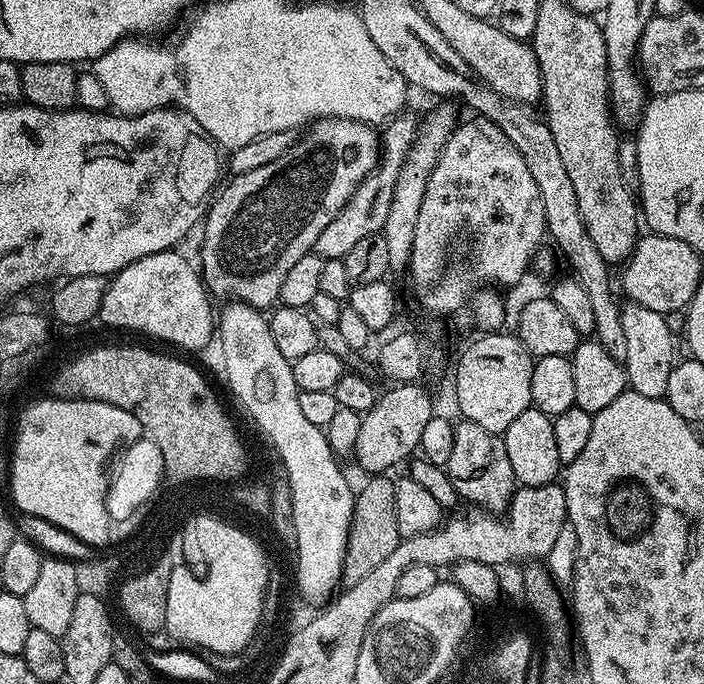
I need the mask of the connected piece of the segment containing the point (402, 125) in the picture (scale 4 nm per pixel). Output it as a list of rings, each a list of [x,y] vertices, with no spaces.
[[[409,114],[395,116],[382,128],[380,141],[380,160],[376,163],[376,169],[365,178],[354,190],[354,194],[342,206],[340,216],[318,234],[318,242],[314,249],[317,256],[325,260],[343,260],[346,254],[350,254],[351,248],[362,242],[362,238],[370,238],[375,232],[383,233],[386,214],[390,214],[390,204],[394,202],[394,186],[398,183],[398,174],[402,171],[402,164],[406,162],[406,156],[410,154],[410,148],[414,146],[418,120]]]

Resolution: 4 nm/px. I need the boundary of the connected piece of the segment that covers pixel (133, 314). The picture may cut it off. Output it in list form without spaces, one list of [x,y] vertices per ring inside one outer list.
[[[169,250],[150,254],[111,277],[104,290],[98,320],[99,323],[109,324],[112,328],[129,328],[132,332],[145,332],[156,340],[177,344],[188,352],[200,352],[214,340],[214,312],[212,316],[211,303],[213,304],[213,301],[205,289],[197,265],[193,261],[191,264],[180,250]]]

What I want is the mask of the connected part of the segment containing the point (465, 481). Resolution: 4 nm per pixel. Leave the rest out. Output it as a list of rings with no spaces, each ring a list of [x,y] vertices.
[[[461,419],[456,424],[456,429],[454,430],[454,451],[450,454],[450,462],[446,471],[450,482],[454,482],[454,490],[457,497],[461,501],[469,500],[467,502],[469,505],[483,508],[486,512],[503,513],[518,487],[514,469],[510,467],[510,458],[506,454],[503,435],[498,432],[485,430],[482,426],[478,426],[478,422],[470,422],[466,419]]]

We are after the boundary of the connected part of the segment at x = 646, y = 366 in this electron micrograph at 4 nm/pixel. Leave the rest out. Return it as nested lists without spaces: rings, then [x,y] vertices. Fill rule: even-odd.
[[[631,302],[621,307],[620,317],[622,330],[626,333],[626,358],[622,363],[627,387],[638,394],[646,394],[646,398],[664,399],[666,382],[670,382],[670,370],[674,363],[669,317],[658,310],[646,310],[646,306]]]

